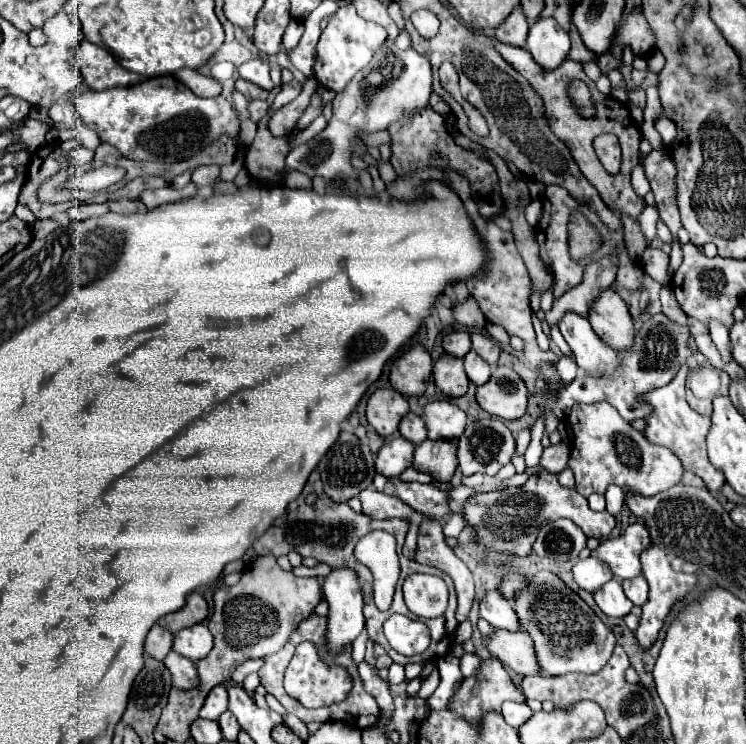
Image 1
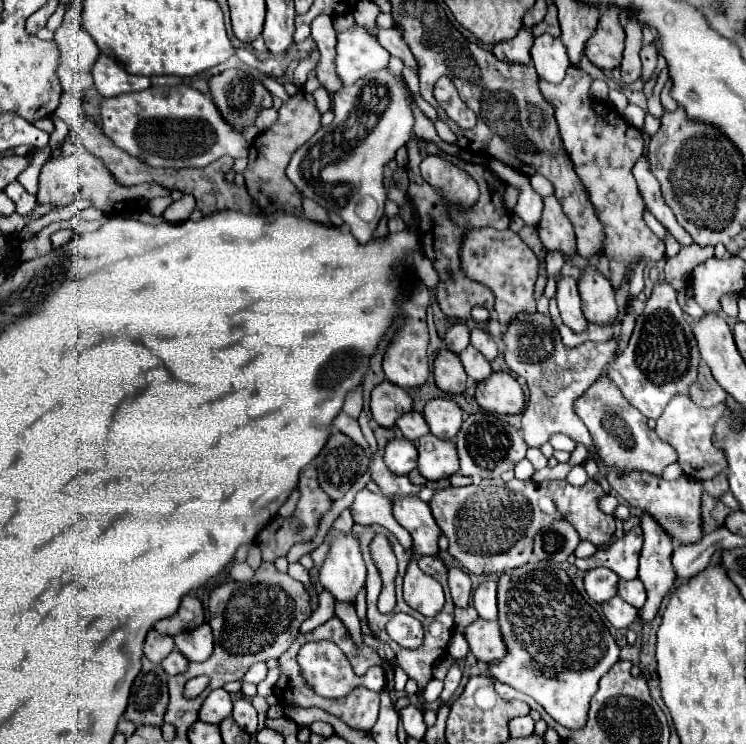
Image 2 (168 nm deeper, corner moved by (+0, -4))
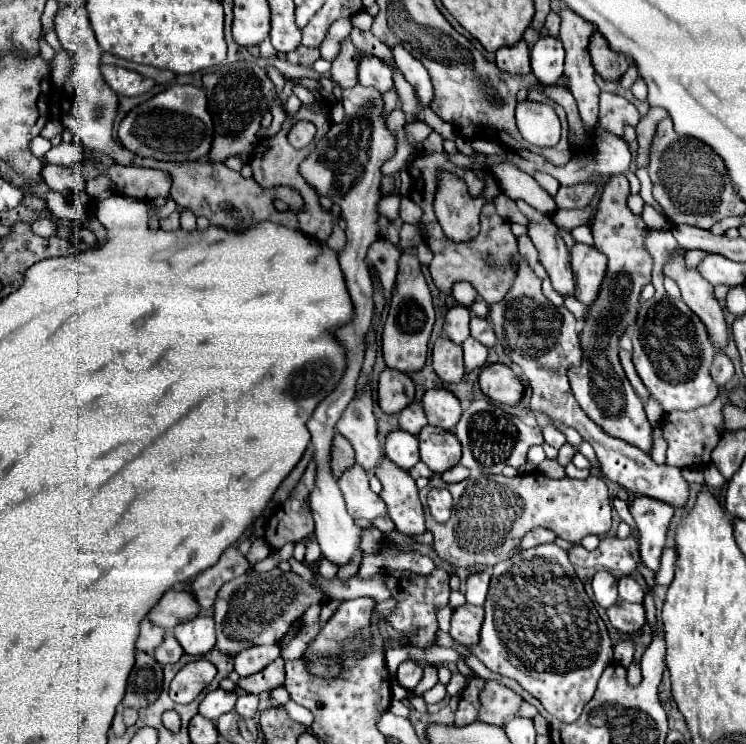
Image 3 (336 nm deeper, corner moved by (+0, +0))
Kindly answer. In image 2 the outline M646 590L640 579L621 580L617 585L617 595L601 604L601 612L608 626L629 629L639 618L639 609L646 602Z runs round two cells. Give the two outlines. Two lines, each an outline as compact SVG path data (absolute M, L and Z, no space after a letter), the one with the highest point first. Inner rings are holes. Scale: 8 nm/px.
M619 579L617 585L617 595L634 606L636 609L642 608L646 602L646 590L644 584L640 579L634 580L621 580Z
M614 595L608 603L601 604L601 608L604 620L613 628L627 630L639 618L639 609L625 602L620 595Z

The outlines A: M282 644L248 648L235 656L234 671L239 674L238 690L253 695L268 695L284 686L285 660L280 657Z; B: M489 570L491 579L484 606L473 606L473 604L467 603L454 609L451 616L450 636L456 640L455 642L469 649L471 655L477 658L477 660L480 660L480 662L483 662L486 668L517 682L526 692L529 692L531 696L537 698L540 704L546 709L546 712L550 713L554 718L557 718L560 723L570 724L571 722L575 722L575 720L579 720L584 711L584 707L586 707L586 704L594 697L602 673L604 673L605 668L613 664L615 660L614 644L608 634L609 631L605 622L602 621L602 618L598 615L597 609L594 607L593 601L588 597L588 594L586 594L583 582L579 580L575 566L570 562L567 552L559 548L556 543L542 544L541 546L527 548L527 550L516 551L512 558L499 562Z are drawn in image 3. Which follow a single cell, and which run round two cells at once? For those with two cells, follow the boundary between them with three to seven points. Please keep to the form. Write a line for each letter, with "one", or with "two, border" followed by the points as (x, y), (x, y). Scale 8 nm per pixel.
A: two, border (279, 657), (262, 670), (250, 676), (240, 677)
B: two, border (483, 606), (484, 617), (479, 631), (479, 641), (474, 646), (468, 648)

